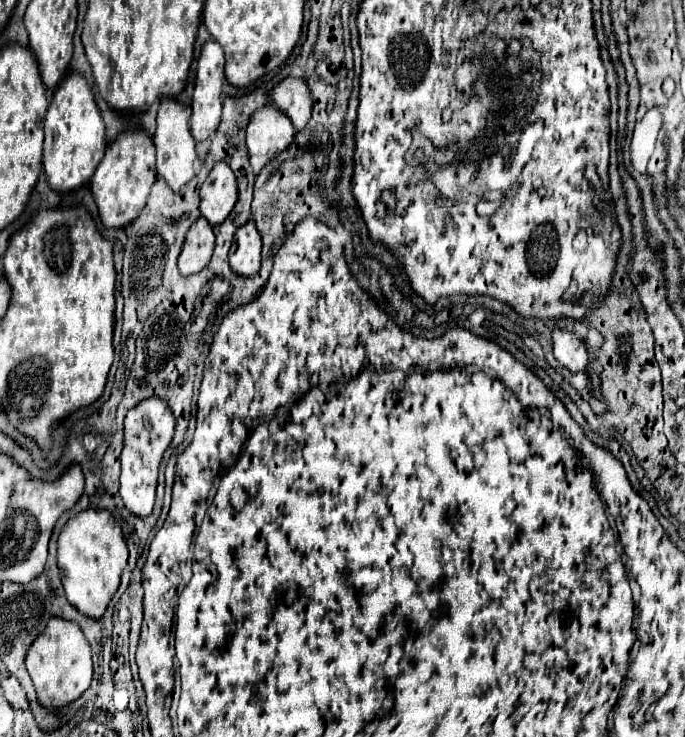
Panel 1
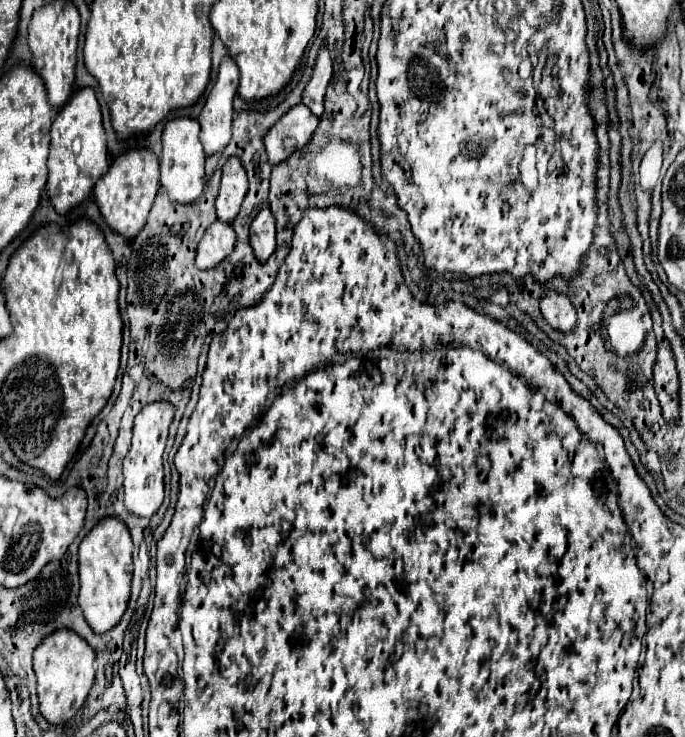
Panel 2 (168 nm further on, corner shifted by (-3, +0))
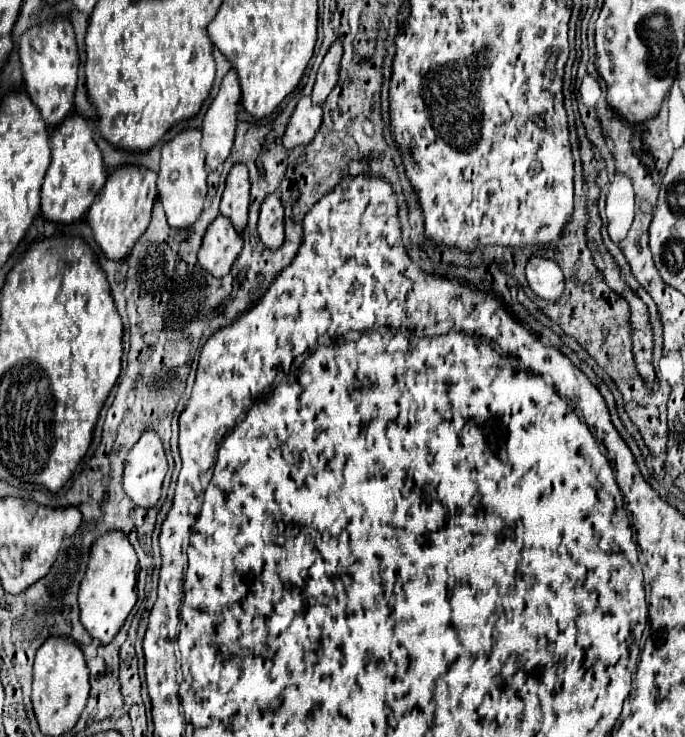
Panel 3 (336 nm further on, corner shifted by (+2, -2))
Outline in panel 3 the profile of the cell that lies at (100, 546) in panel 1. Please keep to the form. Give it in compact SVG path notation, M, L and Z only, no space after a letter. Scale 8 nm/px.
M121 531L101 535L89 551L89 563L85 577L79 587L79 609L81 623L89 631L89 635L101 643L111 643L111 639L121 629L129 611L137 601L135 591L137 581L137 555L131 547L129 539Z

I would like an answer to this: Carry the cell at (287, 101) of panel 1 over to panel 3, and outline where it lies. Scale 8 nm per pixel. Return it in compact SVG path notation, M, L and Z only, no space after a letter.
M335 41L323 63L321 63L321 69L317 73L317 79L315 79L315 85L313 85L313 93L311 93L311 99L315 105L323 105L327 95L333 91L337 79L339 79L339 61L341 61L341 55L343 55L343 47L341 47L341 41Z

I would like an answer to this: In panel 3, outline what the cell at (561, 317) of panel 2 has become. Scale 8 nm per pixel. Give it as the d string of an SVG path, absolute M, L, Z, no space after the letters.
M531 257L527 263L527 281L533 295L547 303L557 303L563 297L563 273L555 261Z

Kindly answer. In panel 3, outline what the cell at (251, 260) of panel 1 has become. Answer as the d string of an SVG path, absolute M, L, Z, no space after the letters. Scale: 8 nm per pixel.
M273 193L269 195L259 213L259 223L257 223L257 233L265 249L277 249L281 247L281 241L285 239L283 235L283 207L279 201L279 195Z

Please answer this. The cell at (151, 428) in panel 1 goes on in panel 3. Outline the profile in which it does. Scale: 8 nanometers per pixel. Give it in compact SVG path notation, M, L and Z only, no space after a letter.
M143 431L139 441L127 453L123 471L125 495L143 509L153 507L161 497L163 477L167 473L167 459L161 439L155 431Z

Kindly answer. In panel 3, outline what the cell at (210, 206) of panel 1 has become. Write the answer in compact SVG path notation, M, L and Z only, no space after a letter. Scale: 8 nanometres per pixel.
M233 165L227 175L219 213L231 221L231 225L241 233L247 225L247 209L249 209L249 173L245 165Z

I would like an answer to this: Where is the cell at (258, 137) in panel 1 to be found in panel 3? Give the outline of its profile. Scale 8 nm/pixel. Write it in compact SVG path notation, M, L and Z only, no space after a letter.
M303 97L297 103L297 107L295 107L295 111L293 111L289 123L287 123L287 129L283 133L283 139L281 139L283 149L289 151L289 149L293 149L297 145L311 143L313 137L319 131L321 115L323 115L321 107L313 105L311 97Z

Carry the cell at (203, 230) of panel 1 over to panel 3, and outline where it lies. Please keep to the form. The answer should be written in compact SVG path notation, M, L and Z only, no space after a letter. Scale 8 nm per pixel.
M219 215L205 231L203 245L199 249L199 265L213 277L225 277L235 257L241 251L241 235L233 229L229 219Z

